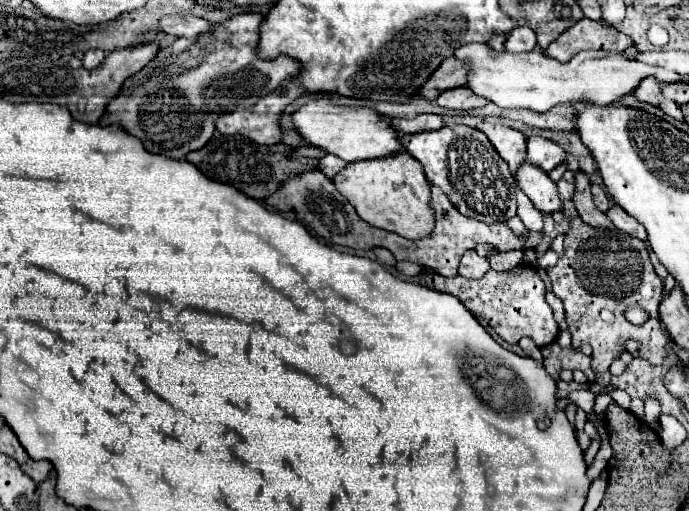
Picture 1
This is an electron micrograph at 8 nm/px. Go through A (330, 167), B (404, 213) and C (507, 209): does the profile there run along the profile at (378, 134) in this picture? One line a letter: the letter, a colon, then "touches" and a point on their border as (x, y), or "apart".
A: touches (336, 156)
B: touches (375, 157)
C: touches (399, 141)

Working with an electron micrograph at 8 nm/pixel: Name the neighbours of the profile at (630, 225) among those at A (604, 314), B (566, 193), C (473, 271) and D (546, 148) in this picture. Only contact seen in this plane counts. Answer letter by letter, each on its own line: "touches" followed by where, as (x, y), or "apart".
A: touches (629, 234)
B: apart
C: apart
D: apart

